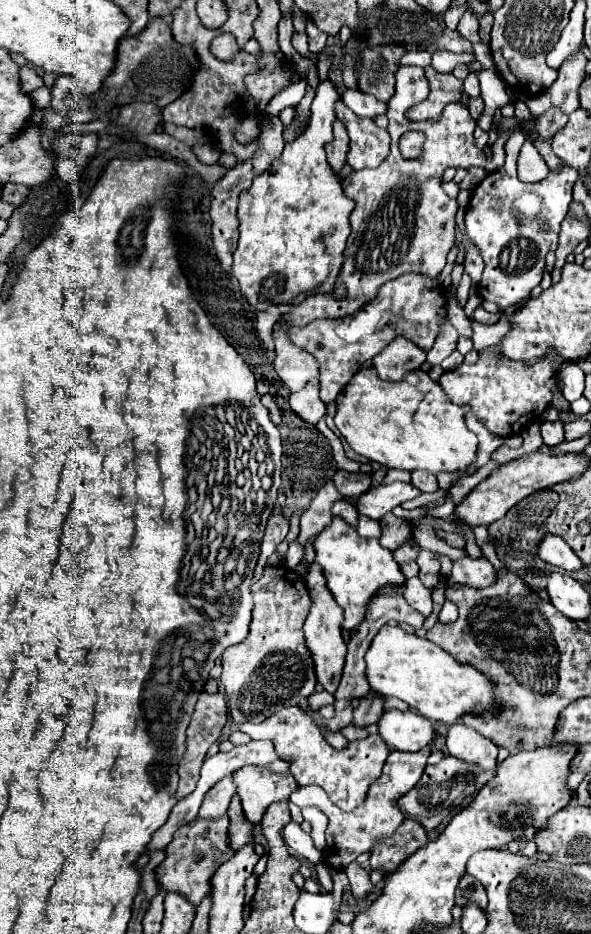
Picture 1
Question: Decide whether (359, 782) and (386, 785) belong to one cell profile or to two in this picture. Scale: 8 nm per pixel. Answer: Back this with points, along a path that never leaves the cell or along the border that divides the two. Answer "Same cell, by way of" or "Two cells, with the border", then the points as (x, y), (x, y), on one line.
Two cells, with the border (305, 786), (320, 786), (325, 790), (333, 804), (336, 804), (345, 812), (350, 812), (363, 804), (370, 787), (381, 776), (383, 766), (392, 750)

